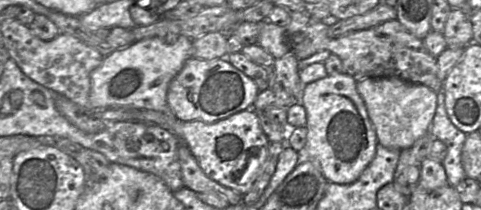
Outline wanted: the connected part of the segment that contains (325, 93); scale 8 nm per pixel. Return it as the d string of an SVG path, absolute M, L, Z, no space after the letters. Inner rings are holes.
M346 73L328 75L305 85L301 105L306 110L306 144L299 156L310 160L330 183L350 184L355 182L374 159L378 139L367 108L357 91L357 81Z

